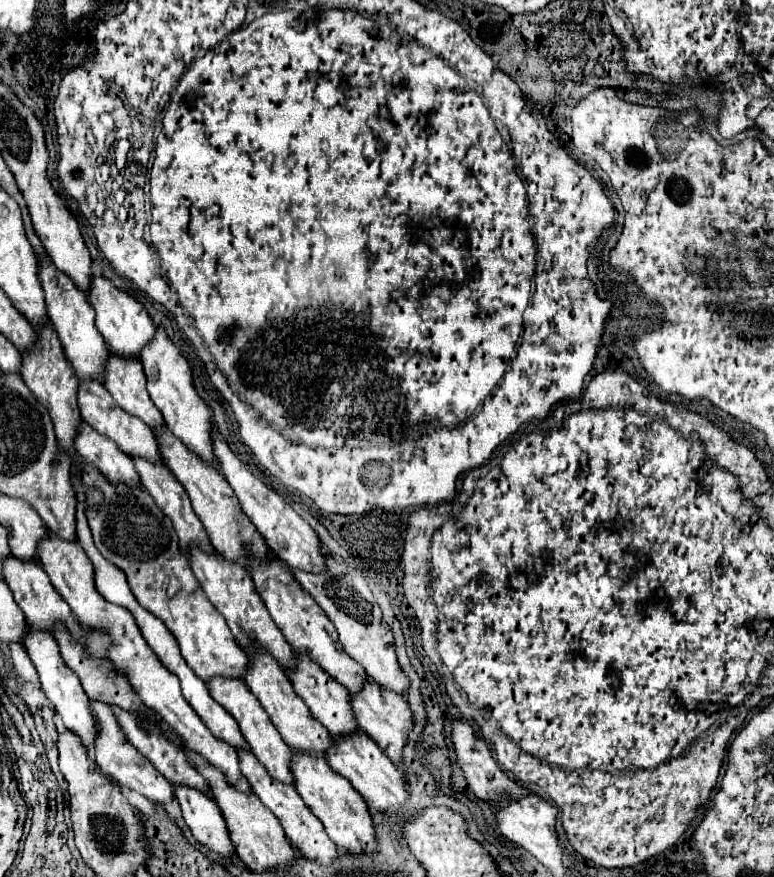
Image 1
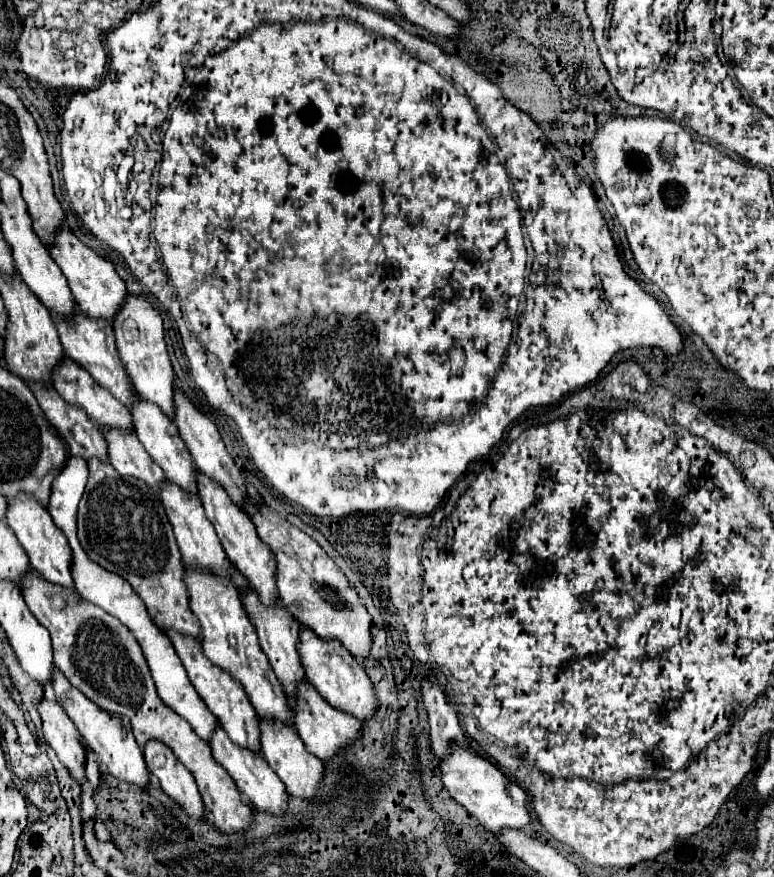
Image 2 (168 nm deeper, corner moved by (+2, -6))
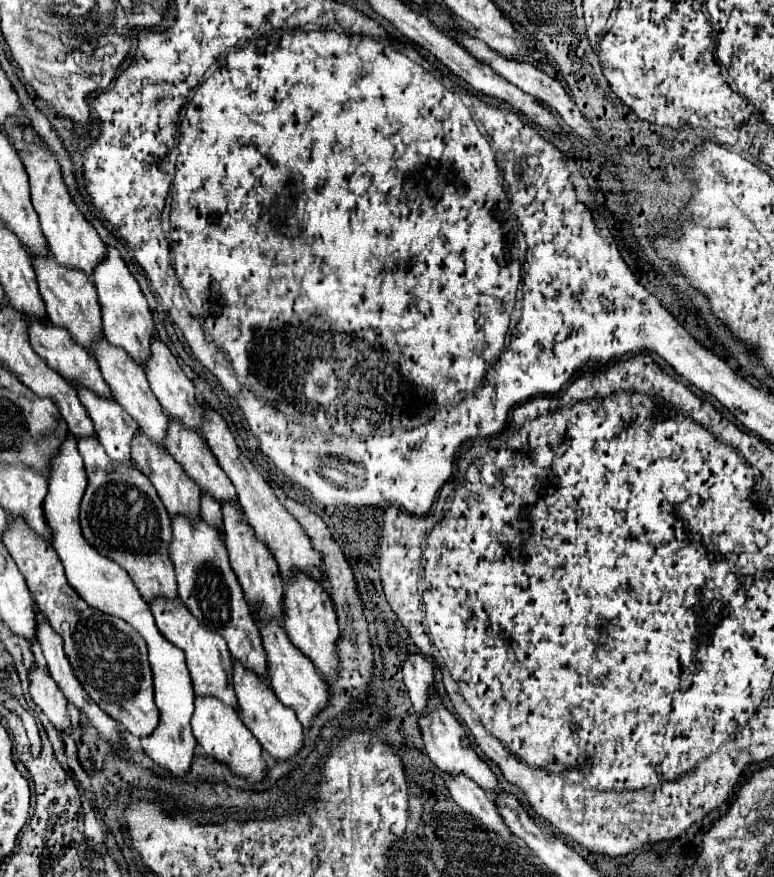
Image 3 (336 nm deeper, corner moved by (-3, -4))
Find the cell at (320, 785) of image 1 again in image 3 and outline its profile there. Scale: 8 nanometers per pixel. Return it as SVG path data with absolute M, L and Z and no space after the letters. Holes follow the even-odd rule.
M234 661L234 691L238 695L238 705L240 705L240 717L244 725L252 731L252 735L260 741L262 749L278 761L286 761L294 757L298 751L304 747L304 729L298 723L296 715L292 709L284 707L280 699L274 695L270 685L262 683L252 671L244 669L238 661Z

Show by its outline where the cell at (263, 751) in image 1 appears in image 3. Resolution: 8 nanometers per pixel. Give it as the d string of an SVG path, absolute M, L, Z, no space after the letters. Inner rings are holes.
M154 599L154 603L150 603L150 609L154 613L156 625L160 629L160 633L174 643L176 647L180 647L186 653L186 663L188 663L188 671L192 677L192 685L194 685L194 693L198 697L216 697L222 703L236 707L238 711L238 699L234 695L234 685L230 683L230 675L234 673L232 669L232 655L228 651L226 641L222 639L222 635L216 635L214 631L206 631L196 619L194 615L190 615L190 611L184 607L184 603L180 599Z

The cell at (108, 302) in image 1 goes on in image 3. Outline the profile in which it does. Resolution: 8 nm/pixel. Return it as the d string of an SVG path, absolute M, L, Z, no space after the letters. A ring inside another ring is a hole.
M10 119L6 123L6 131L8 131L10 141L18 149L18 153L22 157L22 163L26 167L26 173L30 177L32 205L34 205L38 217L40 217L40 225L42 225L42 231L44 231L44 237L46 237L48 245L50 245L52 255L58 259L58 263L68 265L72 269L78 269L84 275L92 277L94 267L98 267L102 263L102 259L106 259L108 249L100 241L94 227L78 211L72 197L68 195L68 189L66 189L66 185L62 181L62 173L60 173L60 167L58 167L54 155L48 151L46 143L42 143L42 141L34 141L32 145L24 145L22 139L20 139L20 131L14 125L14 119Z

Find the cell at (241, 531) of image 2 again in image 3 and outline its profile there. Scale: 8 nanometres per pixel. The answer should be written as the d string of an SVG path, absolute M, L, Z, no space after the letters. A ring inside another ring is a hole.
M170 421L168 435L166 435L166 449L182 465L182 469L186 471L186 475L190 479L194 479L194 483L200 487L200 491L206 491L206 493L214 495L214 499L218 499L220 503L236 503L238 501L234 485L230 483L230 479L226 477L226 473L222 471L222 467L214 459L210 447L204 443L204 439L198 433L180 427L178 421Z

